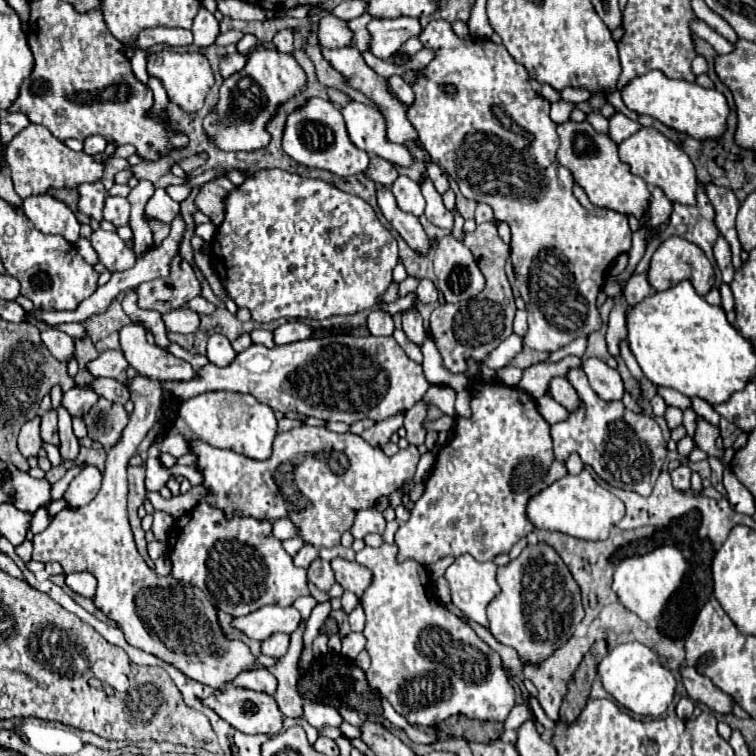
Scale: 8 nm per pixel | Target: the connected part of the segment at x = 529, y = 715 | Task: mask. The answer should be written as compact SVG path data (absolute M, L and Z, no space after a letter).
M515 704L513 710L509 712L507 720L505 720L505 734L509 734L511 740L513 740L515 730L527 720L533 720L533 712L529 710L529 706L527 704Z

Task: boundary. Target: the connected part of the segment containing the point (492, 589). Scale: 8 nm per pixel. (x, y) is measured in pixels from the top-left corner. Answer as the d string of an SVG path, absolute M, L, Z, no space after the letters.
M463 554L445 570L445 578L451 586L453 604L465 612L471 620L487 628L485 606L499 594L493 562L477 562L473 556Z

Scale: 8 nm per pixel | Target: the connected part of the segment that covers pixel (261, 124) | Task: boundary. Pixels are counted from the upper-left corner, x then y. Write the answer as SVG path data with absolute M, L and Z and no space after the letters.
M265 48L265 50L255 50L249 54L247 64L243 70L239 70L237 74L225 78L225 82L221 84L221 92L219 92L219 104L215 108L213 114L207 114L203 120L203 128L209 136L215 138L217 146L221 150L227 152L237 152L237 150L257 150L267 146L269 142L269 134L265 132L265 124L269 122L269 118L275 112L275 106L285 102L291 94L299 92L305 84L305 72L299 68L299 64L295 62L295 58L291 54L281 54L275 48Z

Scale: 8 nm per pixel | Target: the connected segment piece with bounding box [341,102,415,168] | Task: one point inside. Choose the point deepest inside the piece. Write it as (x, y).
(366, 125)

